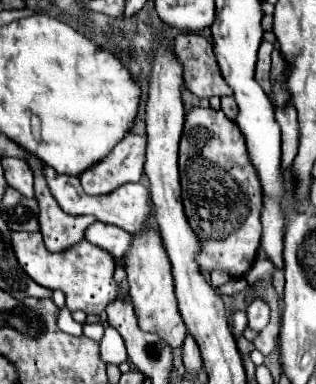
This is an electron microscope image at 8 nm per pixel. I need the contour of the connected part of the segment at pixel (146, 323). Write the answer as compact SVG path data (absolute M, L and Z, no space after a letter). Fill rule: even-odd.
M155 217L149 219L149 227L145 233L135 235L129 253L125 255L125 271L129 283L129 299L135 307L135 315L139 321L141 331L157 333L163 341L169 341L173 347L181 347L185 339L185 323L177 309L177 299L173 291L173 277L171 277L171 263L161 245L161 237L157 233Z

